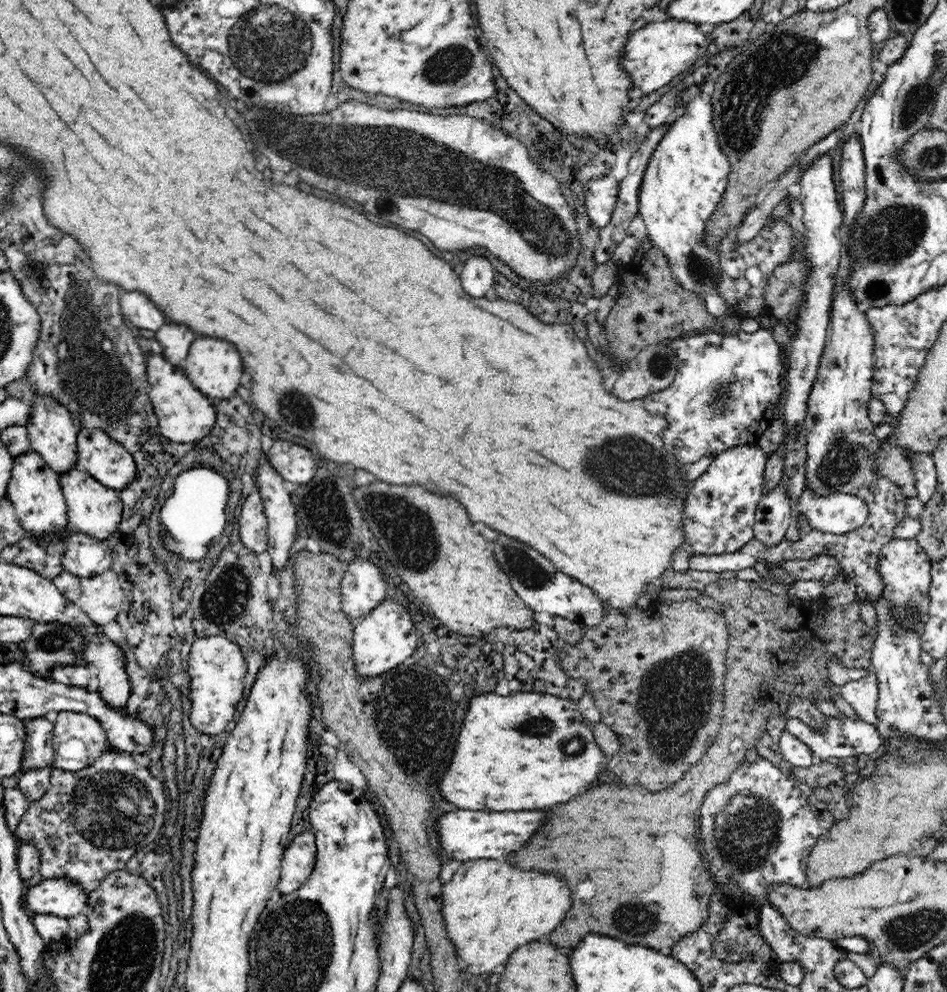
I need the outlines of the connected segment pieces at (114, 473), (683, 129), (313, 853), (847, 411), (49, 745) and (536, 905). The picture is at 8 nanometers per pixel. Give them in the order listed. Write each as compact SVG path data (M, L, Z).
M82 428L77 433L75 467L86 470L106 488L121 491L137 479L137 464L118 441L98 428Z
M694 86L684 90L680 104L686 112L654 148L639 188L639 214L647 228L646 238L666 255L682 289L698 294L709 314L720 317L729 313L729 307L719 293L720 257L704 245L704 228L722 200L730 164L712 128L712 104L700 96L702 92Z
M312 829L300 832L286 848L277 887L283 896L298 890L308 880L317 861L316 836Z
M851 271L842 280L842 292L838 292L837 300L832 304L833 310L833 336L828 339L824 354L822 354L821 364L817 368L817 378L813 382L812 390L807 402L806 426L806 484L810 491L818 493L820 496L828 496L832 493L841 492L851 494L865 500L869 515L866 522L857 529L844 533L843 535L832 535L811 528L809 532L800 531L798 541L788 541L782 539L777 545L768 546L758 539L754 542L746 543L740 551L726 553L724 555L696 555L690 554L690 568L700 572L737 572L746 568L753 568L755 561L766 560L770 565L778 568L783 563L782 560L806 560L820 555L828 555L838 560L843 571L847 573L855 582L856 592L860 599L877 600L882 594L884 583L878 573L879 554L882 547L888 544L894 537L894 528L906 516L906 498L902 489L896 483L882 475L874 474L874 454L878 452L880 439L874 435L875 424L868 417L868 404L873 399L871 385L874 384L874 340L872 340L871 325L867 323L865 308L851 299L851 292L848 291L847 281L850 280Z
M36 717L25 724L24 758L17 777L28 770L54 767L53 730L54 722L46 717Z
M508 858L502 861L469 860L460 863L460 868L442 886L442 915L448 938L454 943L458 958L462 959L464 972L476 976L492 974L498 966L506 964L516 948L550 934L564 920L566 908L570 908L570 888L566 880L554 874L518 870Z

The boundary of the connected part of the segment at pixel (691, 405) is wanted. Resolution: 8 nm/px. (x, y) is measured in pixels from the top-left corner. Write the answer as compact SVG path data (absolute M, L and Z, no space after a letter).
M760 328L752 334L742 330L716 333L706 332L686 339L667 340L666 344L675 352L676 376L668 388L644 396L646 410L660 414L667 420L662 442L666 451L674 455L678 467L690 466L703 456L716 456L719 452L738 445L754 446L768 426L771 426L775 408L783 391L783 374L788 372L789 360L774 340L772 331Z

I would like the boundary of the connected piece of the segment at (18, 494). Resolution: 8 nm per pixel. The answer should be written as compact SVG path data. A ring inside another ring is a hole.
M30 449L14 457L6 496L24 532L46 538L60 536L64 530L68 530L67 504L64 502L58 473L52 471L36 451Z

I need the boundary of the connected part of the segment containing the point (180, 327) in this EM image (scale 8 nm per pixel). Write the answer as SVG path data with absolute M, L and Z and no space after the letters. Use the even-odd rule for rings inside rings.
M164 324L155 332L155 339L162 346L163 356L172 365L181 366L190 344L194 342L194 332L184 324Z

